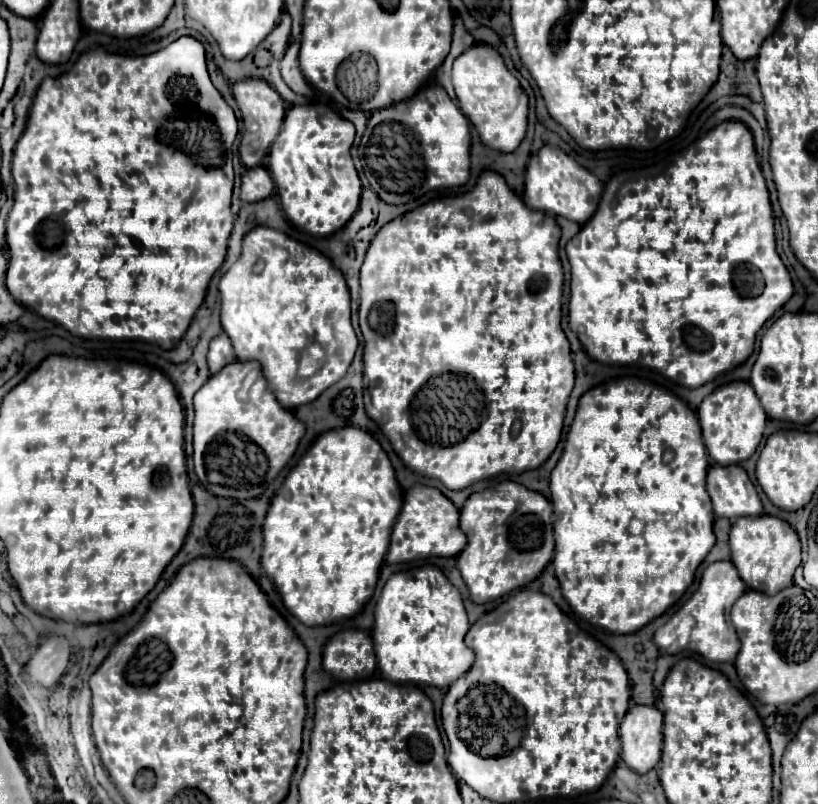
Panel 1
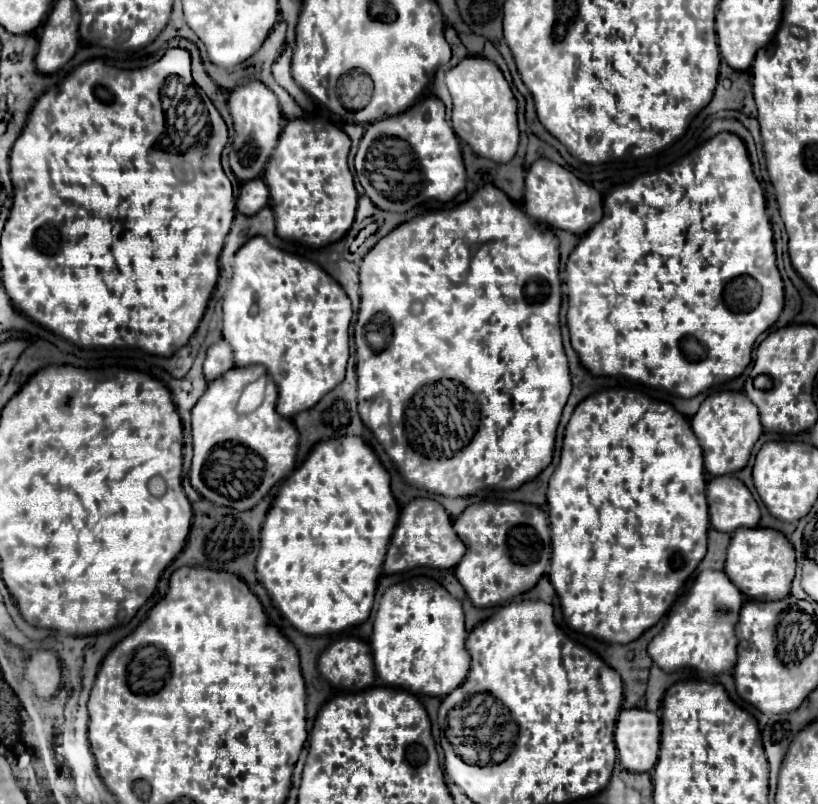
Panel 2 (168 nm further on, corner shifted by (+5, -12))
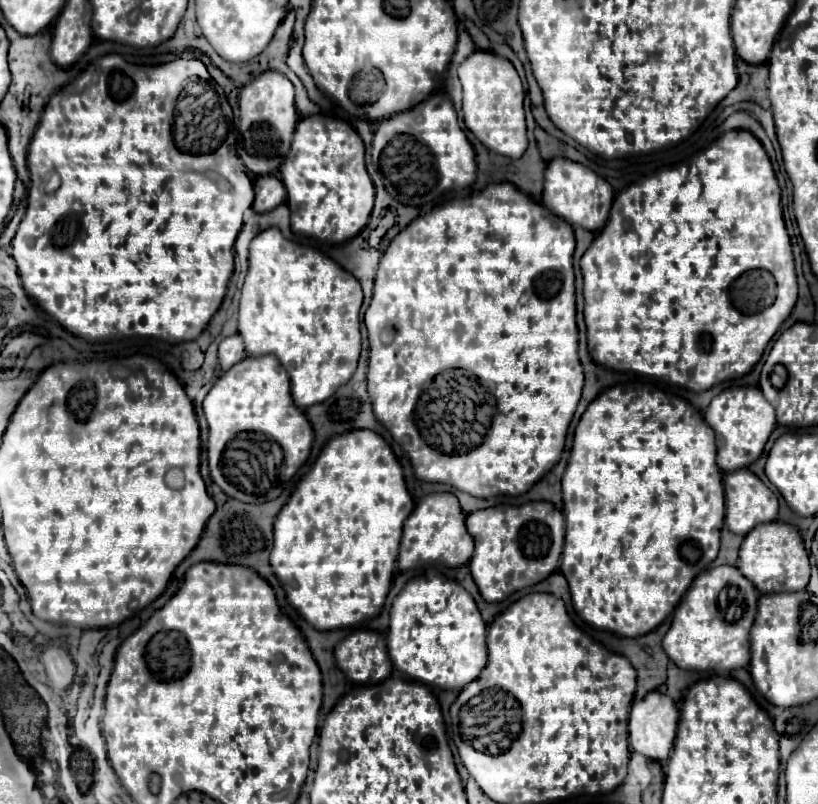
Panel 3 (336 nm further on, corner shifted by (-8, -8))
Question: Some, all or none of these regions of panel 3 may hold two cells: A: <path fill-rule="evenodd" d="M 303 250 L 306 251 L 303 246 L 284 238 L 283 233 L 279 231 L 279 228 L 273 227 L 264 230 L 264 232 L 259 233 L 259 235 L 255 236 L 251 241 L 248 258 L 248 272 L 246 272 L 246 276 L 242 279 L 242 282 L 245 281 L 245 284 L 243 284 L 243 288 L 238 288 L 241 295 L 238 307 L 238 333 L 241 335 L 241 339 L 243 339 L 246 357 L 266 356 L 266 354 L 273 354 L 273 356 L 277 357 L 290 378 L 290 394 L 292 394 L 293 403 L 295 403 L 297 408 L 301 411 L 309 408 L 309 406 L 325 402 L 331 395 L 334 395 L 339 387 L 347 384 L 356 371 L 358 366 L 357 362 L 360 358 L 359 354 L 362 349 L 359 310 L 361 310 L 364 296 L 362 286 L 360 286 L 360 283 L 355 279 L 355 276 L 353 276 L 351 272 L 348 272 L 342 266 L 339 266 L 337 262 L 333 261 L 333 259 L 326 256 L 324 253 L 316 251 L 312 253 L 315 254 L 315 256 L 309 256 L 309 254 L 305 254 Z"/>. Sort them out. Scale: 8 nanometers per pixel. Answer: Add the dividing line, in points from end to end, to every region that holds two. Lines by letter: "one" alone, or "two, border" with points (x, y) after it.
A: one

